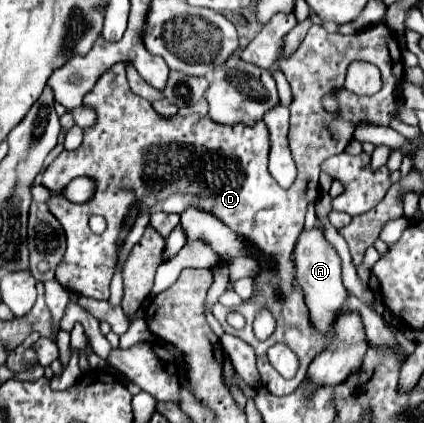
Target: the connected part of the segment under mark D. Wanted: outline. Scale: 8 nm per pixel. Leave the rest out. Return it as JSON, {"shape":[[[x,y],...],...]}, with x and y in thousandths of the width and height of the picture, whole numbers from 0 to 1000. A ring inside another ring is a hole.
{"shape":[[[903,54],[875,59],[833,83],[804,83],[795,73],[771,78],[767,64],[738,59],[705,116],[658,149],[658,163],[672,173],[691,215],[686,296],[677,329],[691,381],[700,390],[700,423],[682,447],[663,447],[653,433],[644,433],[644,418],[634,414],[630,296],[620,296],[616,286],[606,286],[601,296],[521,296],[507,291],[493,272],[469,267],[441,277],[384,277],[361,262],[347,234],[318,225],[304,210],[290,149],[271,149],[257,168],[248,168],[196,234],[196,243],[224,253],[233,277],[224,300],[200,310],[191,348],[177,357],[144,357],[97,418],[97,437],[120,452],[111,489],[149,532],[158,556],[158,593],[130,641],[130,655],[158,688],[172,688],[182,697],[215,707],[257,707],[257,669],[276,631],[276,570],[285,556],[285,537],[295,532],[295,518],[314,499],[314,489],[323,489],[323,504],[351,508],[375,499],[427,508],[436,494],[465,489],[507,508],[545,546],[554,546],[587,579],[597,579],[616,603],[634,608],[649,631],[611,631],[597,645],[597,702],[559,726],[559,735],[583,754],[583,768],[568,783],[554,783],[540,778],[540,768],[531,764],[531,745],[507,749],[526,768],[531,787],[583,806],[601,825],[616,910],[653,939],[682,934],[691,929],[691,920],[705,915],[729,858],[752,839],[752,830],[771,820],[790,787],[790,768],[814,735],[800,730],[781,759],[781,773],[771,783],[752,783],[733,764],[719,693],[696,664],[696,636],[686,622],[686,598],[696,584],[696,565],[715,537],[724,480],[748,475],[752,466],[752,390],[771,371],[804,362],[837,329],[837,305],[847,296],[922,296],[946,258],[941,201],[950,191],[955,154],[946,139],[941,97]],[[833,144],[866,144],[894,158],[903,210],[889,225],[847,229],[809,206],[818,158]],[[771,225],[790,225],[800,243],[795,267],[767,262],[762,234]],[[191,414],[215,418],[229,433],[229,452],[215,475],[172,485],[158,466],[149,466],[149,447],[158,433]],[[215,508],[248,513],[252,541],[243,556],[224,556],[210,541]],[[616,726],[634,726],[634,735],[653,754],[653,778],[634,797],[634,806],[601,801],[592,783],[597,749]],[[653,806],[677,811],[710,858],[700,887],[682,901],[658,891],[658,882],[630,853],[630,825]]]}

